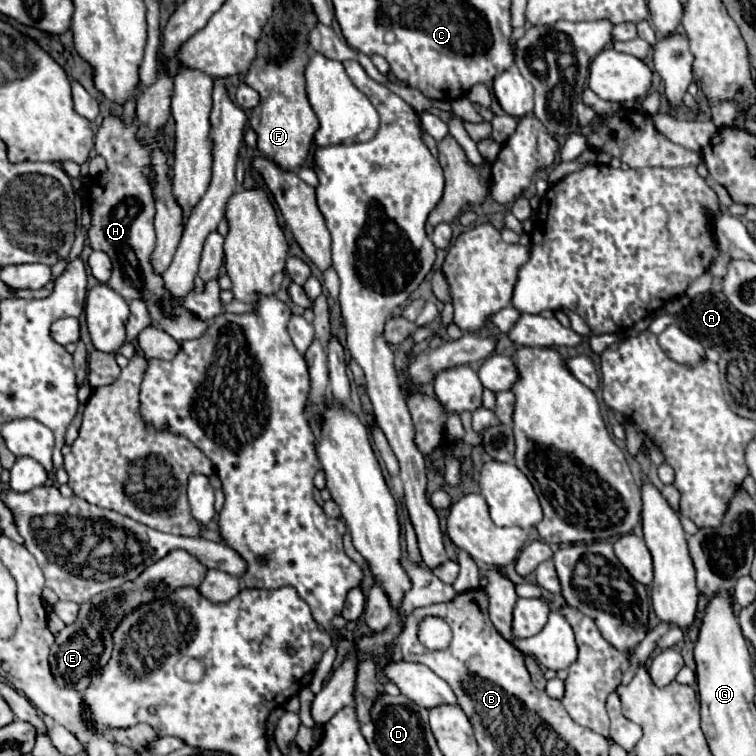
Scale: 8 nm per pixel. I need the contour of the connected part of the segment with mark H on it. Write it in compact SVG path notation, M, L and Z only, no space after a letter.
M106 117L96 133L96 151L104 157L106 171L94 177L90 185L92 225L88 231L88 241L92 249L104 251L112 261L112 277L108 285L124 299L142 299L148 307L152 325L166 331L178 343L184 343L202 337L210 323L188 311L182 301L166 289L162 275L154 271L150 257L156 249L156 211L152 185L142 175L142 169L150 165L150 153L146 153L134 135L136 123L132 127L124 127L118 117Z

